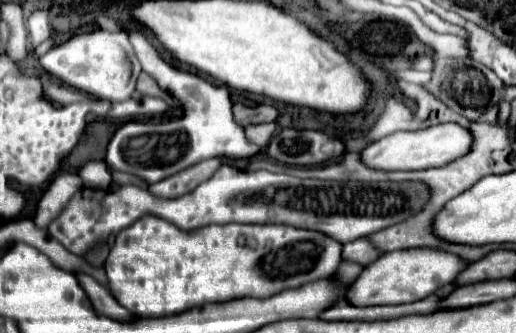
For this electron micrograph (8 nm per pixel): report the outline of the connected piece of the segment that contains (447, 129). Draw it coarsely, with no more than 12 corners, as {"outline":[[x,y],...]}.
{"outline":[[458,123],[398,131],[362,151],[374,169],[428,169],[462,157]]}

